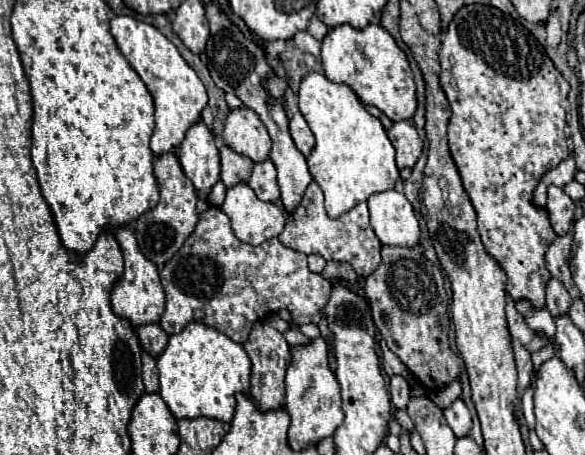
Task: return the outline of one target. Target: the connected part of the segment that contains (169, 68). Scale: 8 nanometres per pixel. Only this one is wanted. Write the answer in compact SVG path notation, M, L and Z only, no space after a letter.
M115 16L111 20L111 34L131 64L131 68L145 82L149 94L155 100L155 132L151 136L151 150L155 156L175 154L183 142L187 130L201 120L201 112L207 106L207 92L195 70L181 58L175 44L171 44L155 26L139 22L131 16Z

